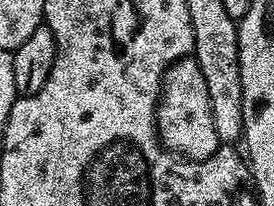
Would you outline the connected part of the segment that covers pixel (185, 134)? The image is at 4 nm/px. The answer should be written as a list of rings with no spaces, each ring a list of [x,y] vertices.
[[[184,57],[168,68],[157,101],[156,129],[165,148],[189,160],[208,160],[220,147],[210,111],[206,78],[203,77],[195,57]]]

